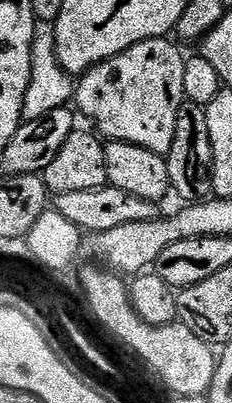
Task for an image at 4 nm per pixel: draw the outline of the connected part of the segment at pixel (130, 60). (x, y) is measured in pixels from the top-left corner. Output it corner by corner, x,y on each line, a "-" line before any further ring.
169,37
145,40
80,76
75,87
76,110
93,119
92,126
106,140
132,143
134,147
147,149
154,156
174,150
177,110
185,99
183,69
186,56
181,55
180,49
171,40

